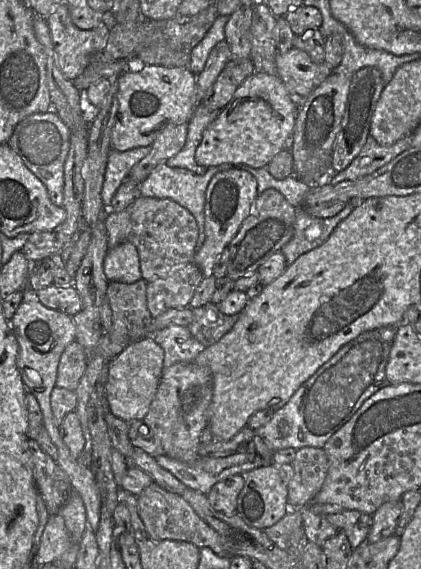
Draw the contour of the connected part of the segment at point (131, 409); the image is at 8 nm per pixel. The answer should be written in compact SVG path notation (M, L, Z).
M152 335L129 344L109 363L106 394L111 413L126 421L143 421L157 393L164 370L164 350Z

